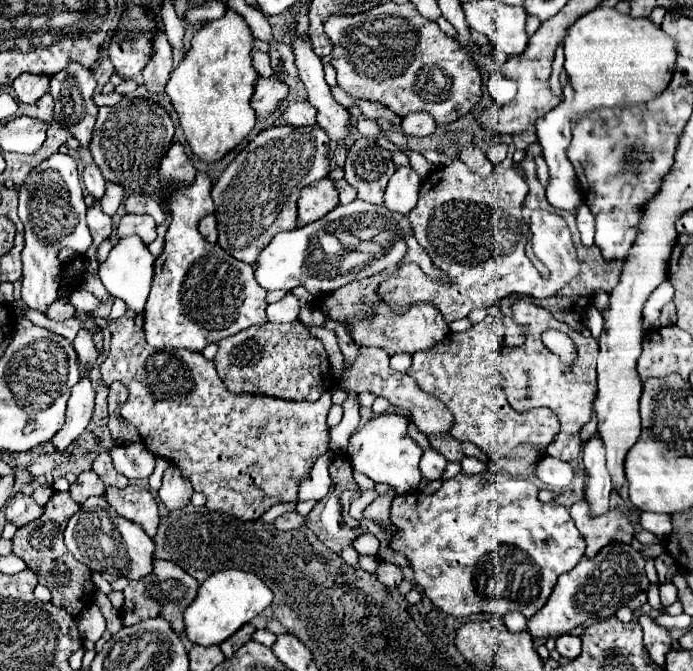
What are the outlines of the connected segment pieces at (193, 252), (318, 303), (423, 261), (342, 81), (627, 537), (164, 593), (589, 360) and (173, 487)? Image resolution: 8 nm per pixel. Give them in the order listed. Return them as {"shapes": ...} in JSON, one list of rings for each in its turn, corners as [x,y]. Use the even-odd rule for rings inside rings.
{"shapes":[[[[199,172],[193,184],[181,184],[177,188],[165,188],[157,176],[149,180],[145,196],[155,198],[167,210],[171,224],[165,236],[165,250],[155,260],[155,278],[143,314],[147,342],[155,348],[201,352],[205,346],[253,324],[265,324],[267,290],[257,284],[253,266],[229,256],[219,244],[209,244],[199,236],[197,222],[207,212],[213,212],[209,176]]],[[[383,270],[377,276],[371,276],[365,280],[355,280],[327,296],[315,298],[313,304],[325,318],[343,324],[349,330],[355,344],[383,348],[389,356],[401,354],[401,352],[415,354],[419,350],[427,350],[427,348],[435,346],[437,342],[441,342],[449,334],[449,326],[433,304],[427,304],[427,302],[411,304],[403,314],[395,314],[393,308],[389,308],[389,304],[385,304],[377,296],[377,288],[379,288],[381,280],[387,280],[391,274],[393,274],[393,270]]],[[[409,236],[409,238],[407,238],[407,246],[409,246],[409,250],[407,250],[405,258],[403,258],[403,264],[417,264],[425,274],[435,276],[437,270],[435,270],[435,266],[431,264],[431,258],[427,256],[427,252],[417,244],[415,236]]],[[[387,2],[355,16],[329,16],[323,28],[329,40],[333,42],[331,64],[337,70],[337,84],[353,98],[381,102],[401,118],[409,112],[427,110],[429,114],[433,114],[437,124],[459,120],[461,116],[471,112],[481,100],[481,74],[475,68],[467,50],[461,48],[445,32],[441,32],[441,28],[435,22],[425,20],[411,2]]],[[[581,500],[581,502],[575,502],[569,512],[571,512],[571,518],[575,520],[575,526],[581,530],[581,534],[587,540],[587,550],[585,550],[587,556],[595,556],[609,542],[629,544],[635,536],[633,522],[619,508],[609,510],[601,516],[589,516],[589,504]]],[[[155,560],[153,572],[149,572],[149,576],[143,576],[141,580],[129,582],[129,586],[125,588],[125,602],[119,610],[123,626],[131,626],[131,624],[137,624],[141,620],[161,616],[171,624],[171,628],[177,634],[183,634],[185,632],[183,612],[195,600],[197,586],[199,586],[197,580],[193,576],[185,574],[183,568],[177,568],[177,564],[169,564],[165,560]]],[[[517,300],[513,304],[513,318],[515,322],[521,322],[521,326],[527,328],[527,338],[519,350],[517,356],[511,358],[511,376],[501,376],[501,384],[505,390],[505,396],[513,410],[525,412],[537,406],[547,406],[555,412],[559,418],[559,432],[553,438],[553,444],[549,444],[547,454],[559,460],[573,460],[579,454],[579,428],[591,418],[591,404],[597,394],[597,352],[599,344],[593,338],[583,338],[581,334],[573,332],[567,324],[555,320],[545,308],[541,308],[535,302],[529,300]],[[547,328],[561,330],[573,338],[577,344],[577,358],[573,364],[563,364],[557,354],[553,354],[543,342],[541,342],[541,332]]],[[[171,464],[165,470],[163,486],[159,490],[159,498],[165,504],[165,508],[169,508],[169,512],[173,512],[177,508],[185,508],[185,504],[191,502],[191,494],[193,494],[191,484],[187,480],[183,480],[181,472]]]]}

